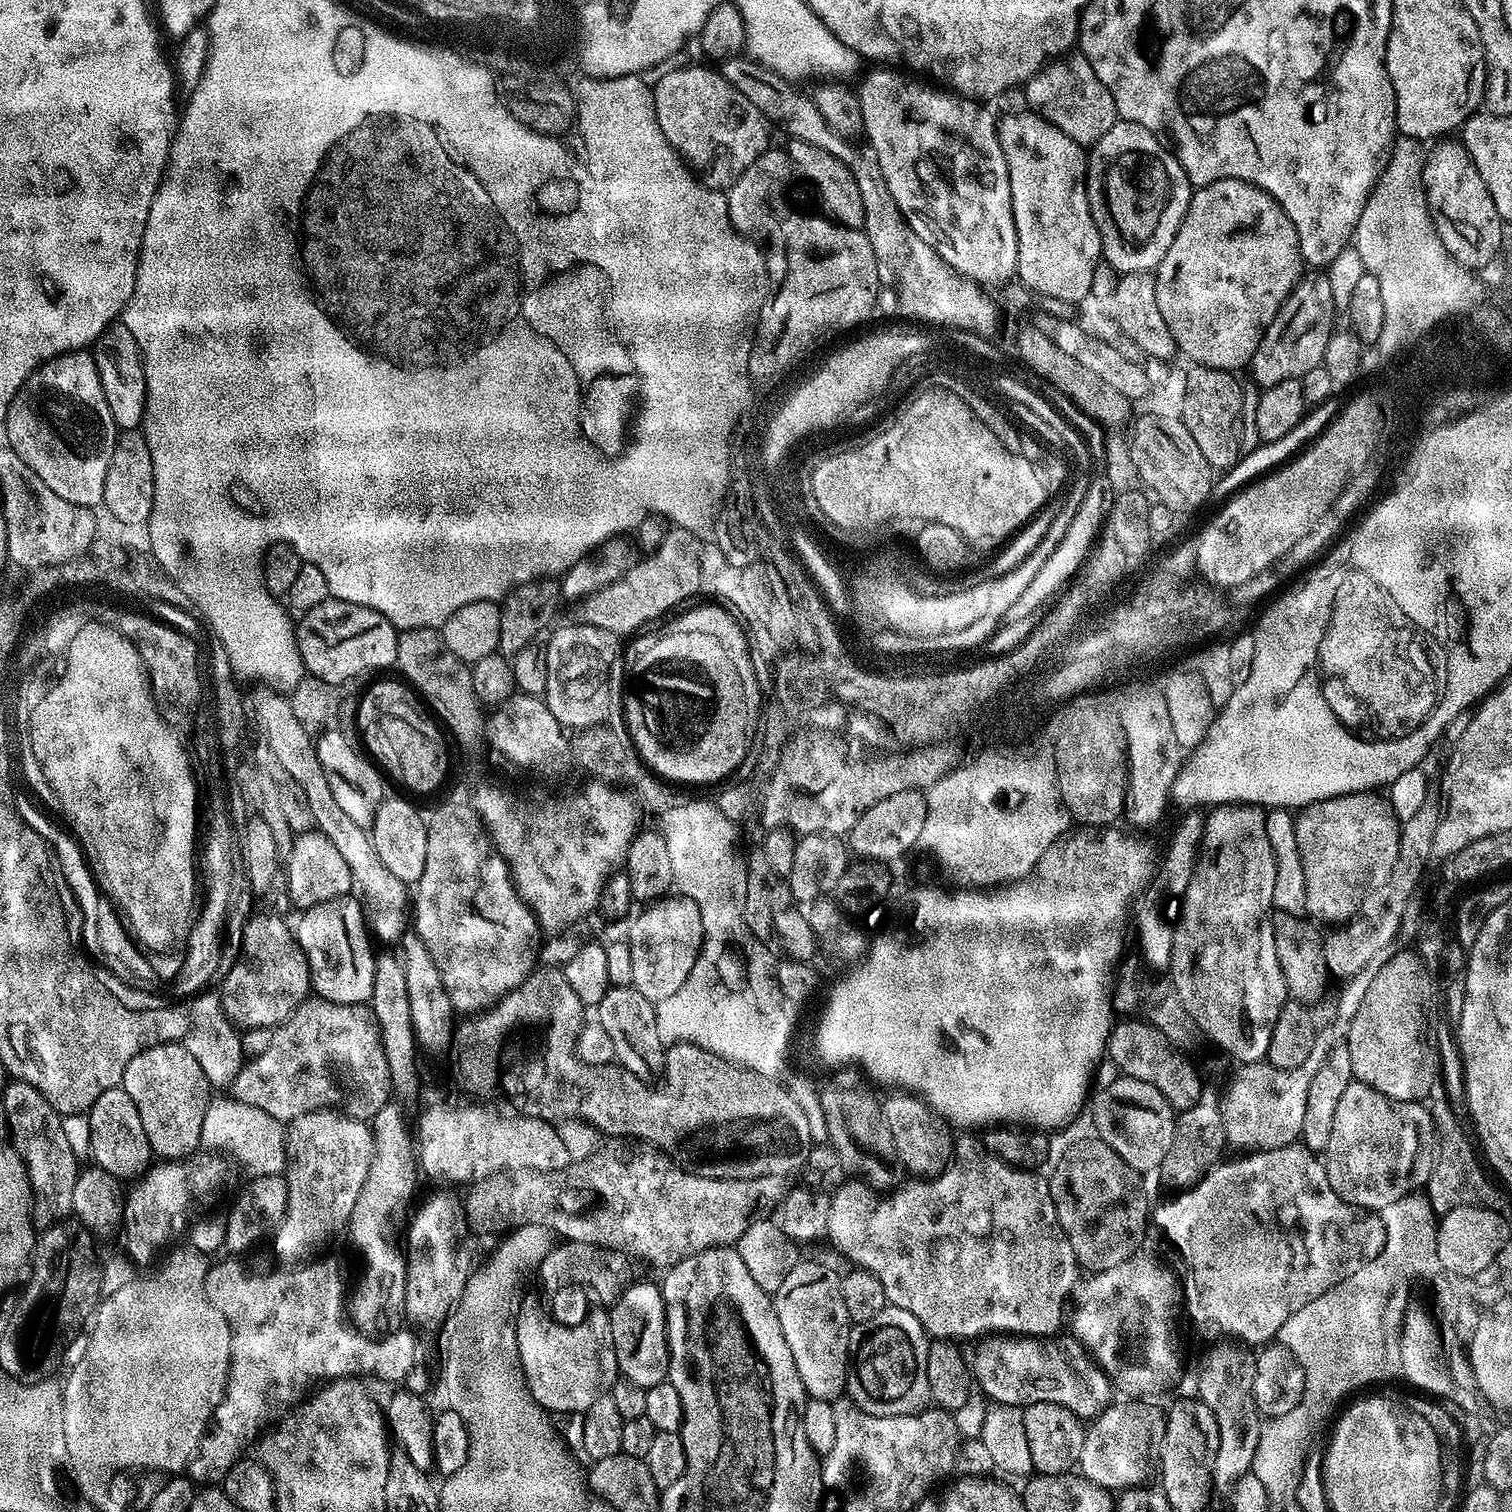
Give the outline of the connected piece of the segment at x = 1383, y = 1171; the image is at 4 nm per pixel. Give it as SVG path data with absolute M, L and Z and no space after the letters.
M1351 1082L1334 1106L1334 1116L1330 1122L1330 1140L1322 1153L1322 1170L1328 1175L1330 1186L1344 1203L1358 1206L1361 1210L1379 1210L1390 1206L1402 1192L1404 1176L1415 1153L1415 1143L1422 1130L1428 1129L1430 1118L1423 1103L1411 1100L1391 1100L1378 1090L1359 1082Z

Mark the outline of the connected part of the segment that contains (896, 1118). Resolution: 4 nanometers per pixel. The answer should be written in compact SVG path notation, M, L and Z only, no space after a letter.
M898 1094L884 1102L884 1120L890 1126L890 1138L894 1138L895 1159L916 1178L941 1176L944 1168L952 1161L954 1147L953 1129L941 1120L923 1100L911 1094Z

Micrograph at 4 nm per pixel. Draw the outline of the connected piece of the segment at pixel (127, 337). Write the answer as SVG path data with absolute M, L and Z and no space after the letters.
M122 322L109 324L96 343L91 345L90 351L98 366L98 378L102 382L102 394L106 394L106 406L110 406L117 429L139 429L143 425L146 410L146 374L134 334L130 334Z

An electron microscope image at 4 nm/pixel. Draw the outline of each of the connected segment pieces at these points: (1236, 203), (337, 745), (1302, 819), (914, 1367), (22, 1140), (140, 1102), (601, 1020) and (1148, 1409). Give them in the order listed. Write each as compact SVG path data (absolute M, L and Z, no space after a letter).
M1226 178L1218 182L1210 182L1193 191L1186 214L1182 218L1182 226L1178 226L1178 234L1174 242L1170 242L1170 250L1166 250L1166 258L1162 258L1162 262L1154 270L1158 311L1162 313L1166 326L1170 326L1170 334L1174 338L1177 349L1181 353L1185 352L1192 359L1193 365L1201 364L1207 368L1217 368L1223 372L1236 374L1239 373L1239 368L1247 369L1251 365L1254 350L1258 350L1258 342L1263 338L1264 331L1268 329L1288 295L1300 283L1305 268L1304 260L1300 256L1300 239L1294 230L1294 222L1286 218L1286 210L1282 210L1282 206L1273 196L1244 180Z
M336 731L324 732L315 741L318 762L322 762L326 782L330 782L330 790L334 793L334 799L338 801L338 807L356 825L371 829L374 814L386 795L385 777L382 775L381 769L359 747L356 749L342 733Z
M1351 792L1299 809L1295 817L1296 842L1302 860L1302 874L1306 876L1307 915L1321 925L1340 926L1360 911L1364 897L1371 889L1382 886L1398 858L1401 821L1396 819L1394 810L1383 795L1371 792Z
M889 1304L870 1322L852 1324L848 1335L848 1387L847 1395L852 1403L858 1405L866 1414L875 1416L915 1416L927 1409L930 1404L928 1383L926 1382L926 1354L930 1337L925 1332L922 1322L910 1314L910 1310L902 1310Z
M21 1080L9 1082L2 1089L2 1096L11 1147L28 1169L33 1225L43 1230L57 1222L67 1221L73 1215L74 1182L78 1182L82 1164L77 1160L74 1150L70 1150L66 1134L62 1131L60 1113L54 1110L54 1106L50 1106L50 1102L46 1102L46 1098L42 1098L38 1090Z
M159 1043L143 1048L137 1056L130 1058L130 1066L126 1066L122 1086L126 1094L130 1094L134 1106L138 1106L138 1118L142 1118L142 1130L146 1130L146 1142L150 1142L153 1157L164 1162L184 1162L200 1148L202 1118L206 1118L210 1085L206 1074L202 1074L202 1066L198 1066L194 1054L190 1054L190 1050L186 1050L183 1043Z
M631 986L609 987L608 993L602 998L600 1004L595 1005L595 1023L610 1034L612 1043L612 1055L615 1063L621 1068L630 1070L638 1079L651 1081L651 1068L663 1069L666 1045L662 1038L658 1038L658 1018L656 1017L656 1005L647 1000L643 994Z
M1128 1398L1119 1404L1113 1402L1087 1425L1082 1454L1078 1461L1079 1475L1085 1476L1090 1482L1109 1490L1129 1490L1139 1488L1145 1483L1148 1475L1154 1472L1154 1453L1164 1433L1165 1413L1155 1408L1155 1403L1144 1398Z

